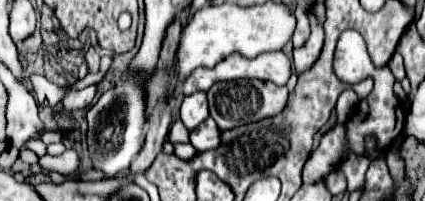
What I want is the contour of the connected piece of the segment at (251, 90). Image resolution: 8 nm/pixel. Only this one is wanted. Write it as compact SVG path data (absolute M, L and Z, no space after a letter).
M230 80L230 82L216 82L208 90L208 106L210 116L216 120L220 130L230 130L242 124L258 122L262 118L276 116L286 106L288 88L278 88L276 84L264 82L264 80Z

